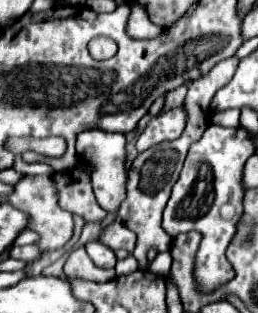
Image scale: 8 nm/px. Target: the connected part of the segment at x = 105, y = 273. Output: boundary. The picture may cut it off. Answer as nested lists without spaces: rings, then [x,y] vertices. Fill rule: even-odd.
[[[78,249],[74,253],[70,253],[66,265],[64,265],[64,273],[68,279],[88,279],[88,281],[108,281],[116,277],[114,269],[100,269],[96,267],[84,249]]]

